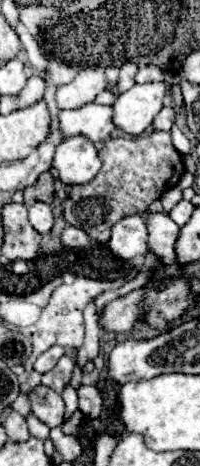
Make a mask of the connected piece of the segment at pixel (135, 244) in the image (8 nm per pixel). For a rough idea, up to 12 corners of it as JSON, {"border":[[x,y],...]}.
{"border":[[161,201],[121,219],[109,249],[121,259],[149,251],[145,213],[161,213]]}

